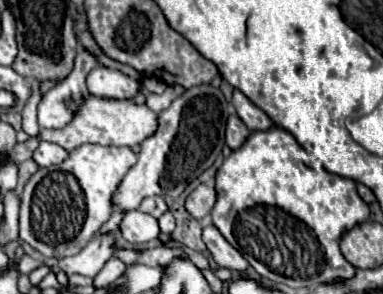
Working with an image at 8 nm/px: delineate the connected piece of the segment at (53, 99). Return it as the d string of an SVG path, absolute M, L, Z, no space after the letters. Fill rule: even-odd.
M78 49L74 71L68 75L68 79L50 89L38 105L40 127L56 129L70 123L70 117L74 117L74 109L78 109L78 101L90 95L86 89L86 75L96 65L98 61L88 51Z

